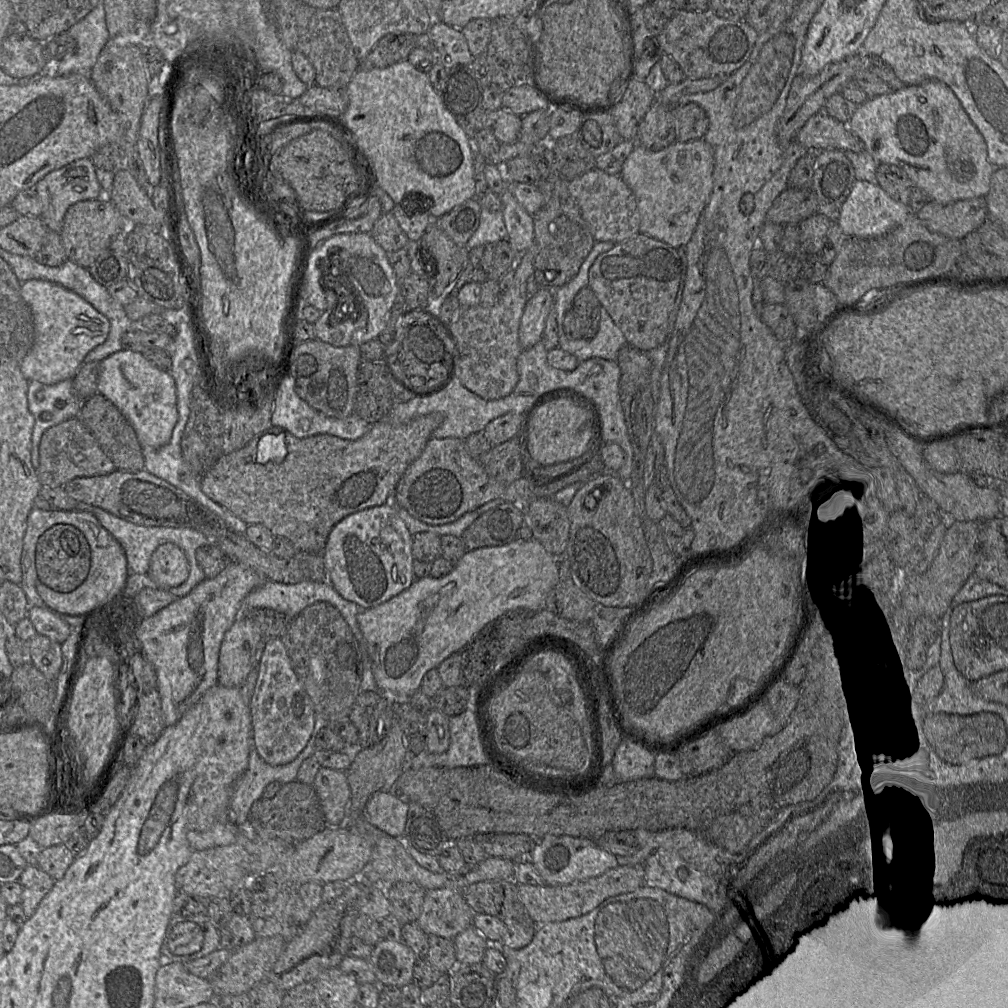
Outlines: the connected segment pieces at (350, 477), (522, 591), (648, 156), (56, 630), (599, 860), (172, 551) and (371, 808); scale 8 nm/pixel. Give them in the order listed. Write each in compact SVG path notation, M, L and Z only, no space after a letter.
M438 412L415 417L407 423L397 424L388 421L378 421L370 426L369 431L361 438L350 441L332 435L314 435L307 438L297 438L282 427L272 426L254 436L244 447L222 455L217 462L200 479L201 490L213 501L225 507L232 514L248 525L263 525L274 537L283 537L291 541L298 552L323 553L332 528L342 519L373 506L380 506L392 500L398 482L409 467L423 452L427 442L444 421L444 415Z
M514 540L504 546L482 547L466 553L454 564L453 570L443 578L434 578L431 576L415 579L412 585L391 598L390 600L370 609L365 609L357 616L357 622L362 632L365 649L372 663L372 671L375 681L382 691L383 695L393 703L393 697L410 697L413 693L420 690L424 675L431 669L438 668L439 665L454 653L465 649L472 639L483 630L490 622L503 616L504 614L517 609L526 609L537 612L545 608L545 601L551 590L559 581L560 558L549 553L537 540Z
M703 138L675 141L658 151L636 144L622 163L620 176L635 195L640 233L676 249L685 247L709 202L713 190L713 170L713 149Z
M29 606L27 617L38 634L44 635L60 644L72 632L72 627L58 613L45 606Z
M546 836L537 841L529 861L548 886L568 885L602 875L618 866L617 857L600 848L593 839L563 836Z
M164 543L151 556L146 582L161 589L178 587L188 579L189 572L183 550L174 543Z
M379 791L368 800L364 815L378 829L392 837L404 835L409 802L401 800L389 791Z

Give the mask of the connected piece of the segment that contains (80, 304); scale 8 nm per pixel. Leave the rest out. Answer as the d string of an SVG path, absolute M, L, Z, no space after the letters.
M47 280L21 283L20 294L32 312L34 324L33 345L20 361L21 372L28 381L46 385L72 379L88 352L107 339L109 320L75 292Z

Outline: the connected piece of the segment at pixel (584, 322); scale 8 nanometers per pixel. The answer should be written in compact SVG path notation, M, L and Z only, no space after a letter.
M586 286L574 297L572 307L581 321L581 338L593 338L599 328L601 303L594 291Z

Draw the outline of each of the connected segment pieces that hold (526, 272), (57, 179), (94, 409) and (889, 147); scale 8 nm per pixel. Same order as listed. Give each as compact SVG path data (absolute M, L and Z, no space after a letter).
M535 244L525 252L518 254L518 266L513 282L508 290L500 293L500 298L494 306L484 307L480 304L460 306L458 318L449 324L450 343L456 355L454 377L457 377L468 390L485 400L496 400L509 395L518 383L517 359L522 352L519 343L519 326L528 301L527 284L534 274L535 257Z
M91 158L78 159L49 172L34 185L34 188L42 203L40 218L48 230L59 234L62 230L65 213L71 205L79 201L92 200L104 196Z
M100 393L82 402L77 417L92 433L101 450L113 462L116 470L137 473L144 470L142 447L137 435L119 409Z
M927 80L918 85L905 85L903 88L892 90L890 93L868 98L864 103L858 105L849 121L844 123L847 124L848 129L850 129L864 143L864 149L869 152L878 163L893 164L902 168L907 173L913 184L924 190L931 201L941 205L946 205L958 200L985 197L989 192L990 180L995 171L995 167L988 160L985 139L972 123L951 88L941 81Z

